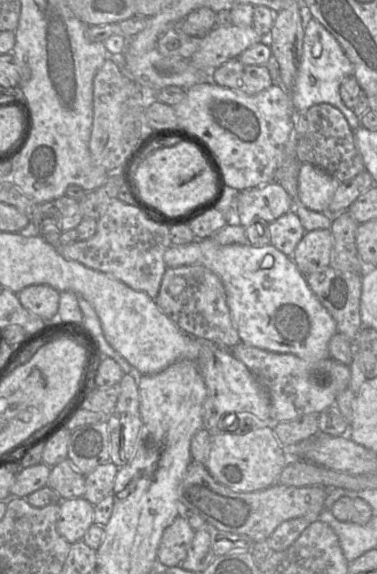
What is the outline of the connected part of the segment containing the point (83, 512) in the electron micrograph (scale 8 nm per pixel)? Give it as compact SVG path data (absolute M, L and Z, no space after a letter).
M84 497L64 499L59 504L58 533L70 544L83 540L94 523L94 505Z

